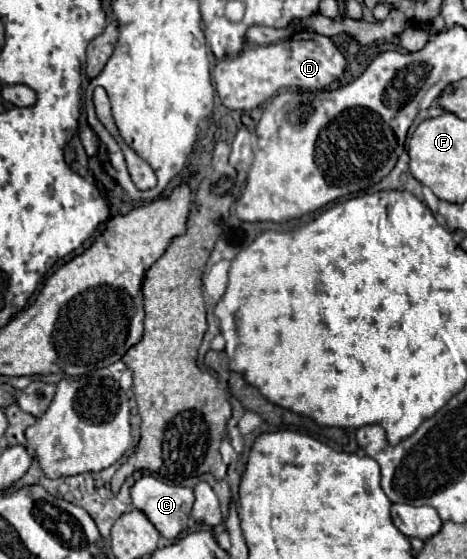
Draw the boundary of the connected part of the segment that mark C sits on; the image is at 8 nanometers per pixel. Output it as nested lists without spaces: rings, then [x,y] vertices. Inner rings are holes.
[[[148,474],[140,477],[132,489],[130,489],[130,499],[132,499],[132,507],[142,511],[148,521],[158,529],[158,533],[166,539],[176,539],[188,523],[188,515],[190,515],[190,507],[194,503],[194,493],[188,487],[182,487],[179,484],[172,483],[168,485],[162,478]]]

